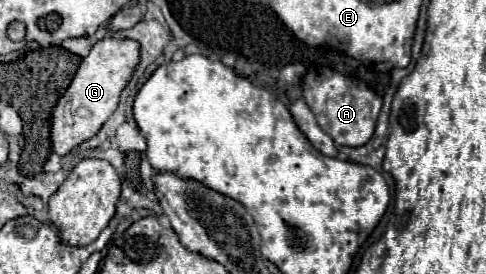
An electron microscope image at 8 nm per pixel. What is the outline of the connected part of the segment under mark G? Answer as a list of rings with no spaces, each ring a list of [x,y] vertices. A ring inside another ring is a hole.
[[[104,38],[92,46],[90,54],[80,62],[70,86],[54,106],[52,130],[50,130],[52,152],[56,152],[58,156],[66,156],[76,146],[90,140],[102,128],[102,124],[114,114],[120,94],[128,84],[132,70],[138,64],[140,56],[138,48],[140,46],[134,40],[116,40],[116,38]]]

